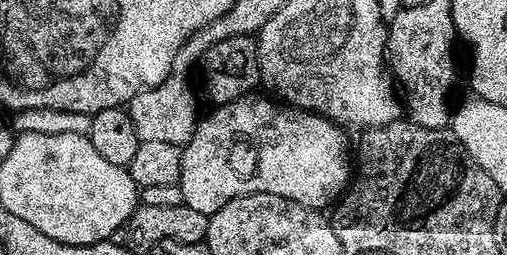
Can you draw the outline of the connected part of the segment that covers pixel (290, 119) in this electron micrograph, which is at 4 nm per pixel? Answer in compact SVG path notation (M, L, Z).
M258 95L241 96L240 99L231 104L217 105L213 110L210 110L214 112L208 113L207 116L205 113L199 119L197 130L194 131L192 138L182 148L182 165L180 166L180 178L177 182L177 186L182 192L182 203L192 206L192 210L200 210L200 214L209 217L216 210L220 210L220 206L224 206L232 198L263 192L264 194L280 194L280 198L288 198L300 206L308 206L319 210L329 209L346 191L352 179L352 144L351 141L350 144L346 141L345 134L347 135L347 133L344 131L343 125L334 123L326 116L317 116L314 112L305 112L303 108L292 108L289 104L279 102L274 98L265 100L264 97Z

